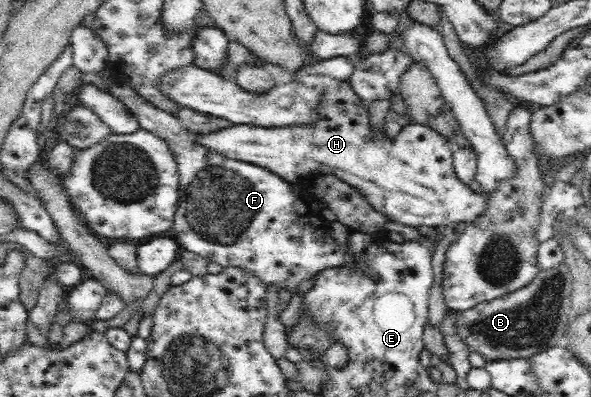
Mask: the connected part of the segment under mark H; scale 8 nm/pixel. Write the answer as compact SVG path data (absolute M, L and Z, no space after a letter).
M340 80L340 83L328 87L320 96L320 104L316 108L318 118L314 118L308 124L277 128L234 125L214 134L197 135L196 141L216 154L264 167L292 183L296 178L306 175L324 173L334 175L350 186L356 187L368 199L368 203L376 211L384 213L388 220L401 222L406 226L438 227L458 222L465 222L468 225L482 214L488 194L476 193L469 184L460 181L454 171L455 146L436 130L420 123L410 122L402 127L394 140L386 137L386 131L377 134L374 140L373 131L370 129L370 115L364 107L364 101L354 92L348 80Z

